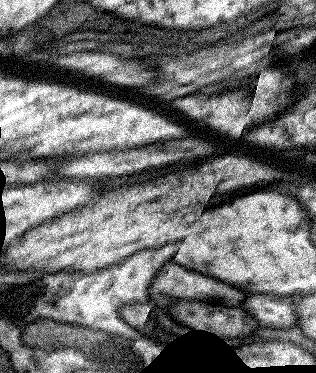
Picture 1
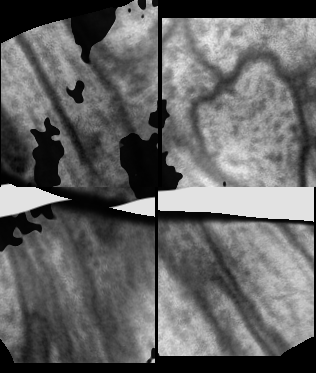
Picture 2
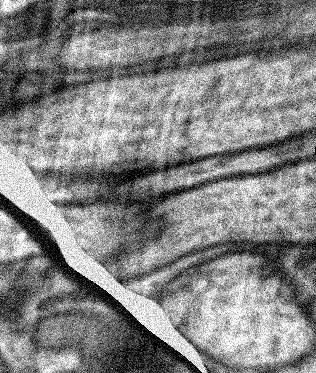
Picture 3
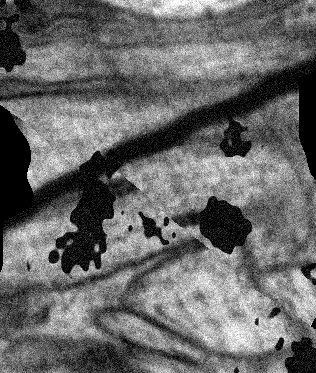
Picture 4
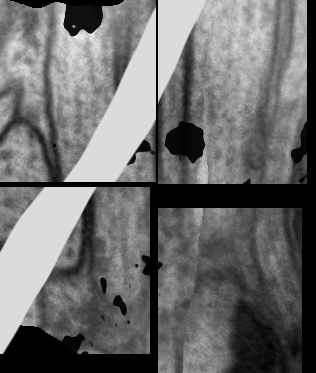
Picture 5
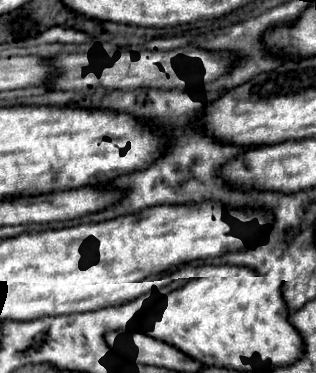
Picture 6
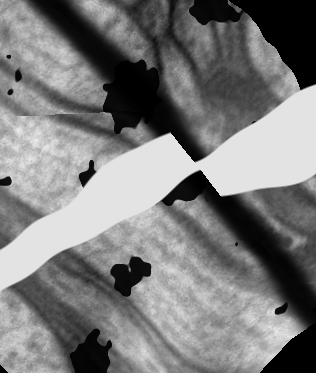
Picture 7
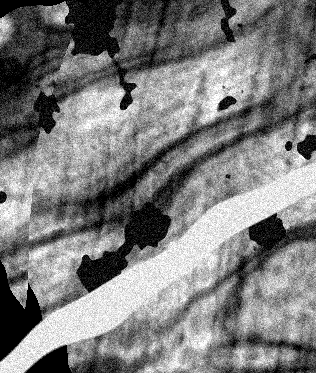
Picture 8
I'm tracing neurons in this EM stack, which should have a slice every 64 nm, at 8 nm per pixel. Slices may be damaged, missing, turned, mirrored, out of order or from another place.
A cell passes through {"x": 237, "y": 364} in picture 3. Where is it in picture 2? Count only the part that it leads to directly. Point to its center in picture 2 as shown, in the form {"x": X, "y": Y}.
{"x": 252, "y": 129}

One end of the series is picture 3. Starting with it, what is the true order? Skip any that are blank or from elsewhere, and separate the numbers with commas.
3, 7, 8, 1, 4, 5, 6, 2

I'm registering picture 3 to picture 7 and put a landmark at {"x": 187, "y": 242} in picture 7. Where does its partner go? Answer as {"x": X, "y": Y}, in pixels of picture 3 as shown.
{"x": 107, "y": 167}

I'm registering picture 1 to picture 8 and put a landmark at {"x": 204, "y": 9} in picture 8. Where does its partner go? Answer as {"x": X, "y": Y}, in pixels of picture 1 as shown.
{"x": 232, "y": 40}

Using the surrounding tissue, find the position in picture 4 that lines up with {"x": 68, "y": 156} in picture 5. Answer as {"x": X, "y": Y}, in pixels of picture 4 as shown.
{"x": 150, "y": 243}

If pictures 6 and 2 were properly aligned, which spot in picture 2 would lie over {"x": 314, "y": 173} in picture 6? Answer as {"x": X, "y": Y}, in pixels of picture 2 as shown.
{"x": 77, "y": 69}

